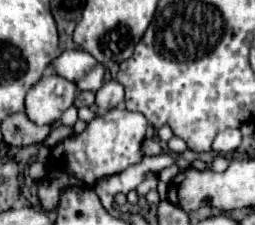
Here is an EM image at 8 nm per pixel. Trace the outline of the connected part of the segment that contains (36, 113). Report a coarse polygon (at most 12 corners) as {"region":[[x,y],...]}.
{"region":[[58,74],[42,76],[26,94],[26,114],[54,124],[80,90]]}

